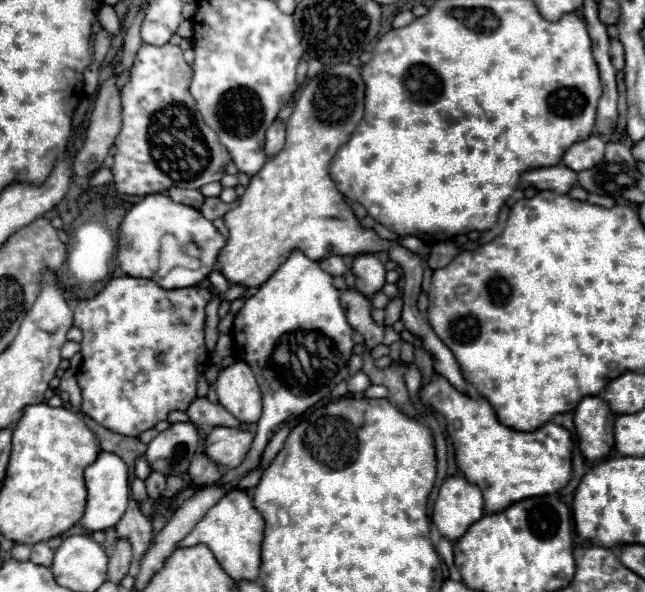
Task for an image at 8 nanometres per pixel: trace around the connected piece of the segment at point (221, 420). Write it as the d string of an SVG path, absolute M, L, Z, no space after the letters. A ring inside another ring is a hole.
M197 398L187 408L189 420L201 428L201 426L227 426L227 428L239 428L239 420L231 416L221 404L211 404L207 398Z

